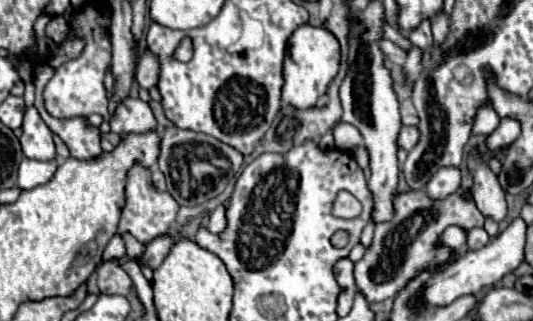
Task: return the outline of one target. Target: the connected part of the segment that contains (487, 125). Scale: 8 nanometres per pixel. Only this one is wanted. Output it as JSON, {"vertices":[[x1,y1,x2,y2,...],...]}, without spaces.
{"vertices":[[481,106,481,110,477,110,473,134,491,134,497,128,497,122,501,122,497,112,491,106]]}

